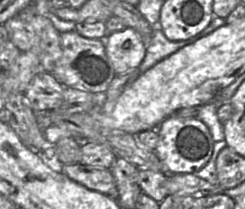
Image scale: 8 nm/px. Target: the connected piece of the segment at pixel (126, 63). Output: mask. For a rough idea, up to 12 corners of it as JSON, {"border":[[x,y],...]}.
{"border":[[125,28],[104,39],[116,75],[140,66],[142,36]]}

